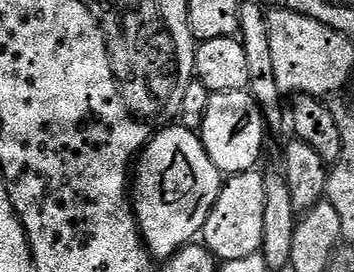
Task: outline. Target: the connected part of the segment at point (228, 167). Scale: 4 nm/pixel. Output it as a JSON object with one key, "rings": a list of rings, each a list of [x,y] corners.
{"rings":[[[248,90],[231,93],[212,92],[209,96],[207,113],[201,122],[199,132],[201,144],[207,149],[207,157],[220,169],[222,176],[238,175],[252,171],[261,159],[267,128],[256,101]]]}

